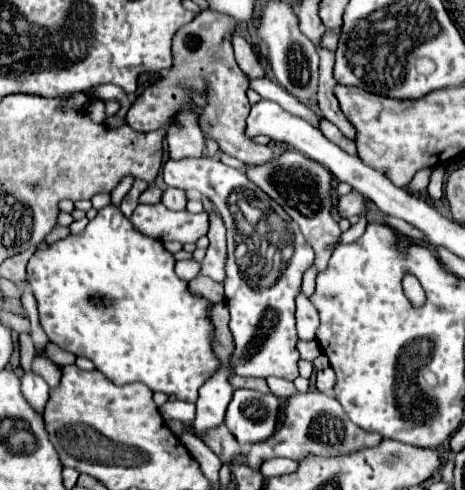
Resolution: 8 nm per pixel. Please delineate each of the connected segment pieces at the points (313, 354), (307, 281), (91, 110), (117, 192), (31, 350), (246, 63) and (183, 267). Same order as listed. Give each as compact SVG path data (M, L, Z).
M299 341L297 349L301 353L301 359L307 359L307 361L313 361L321 355L321 347L317 341Z
M311 267L311 269L307 271L307 275L303 275L303 293L305 293L307 297L311 297L313 291L315 291L315 277L317 277L317 269L315 269L315 267Z
M99 100L96 103L91 103L91 105L87 107L87 111L85 111L85 113L91 117L91 121L93 121L93 123L101 124L104 122L104 105L105 101Z
M126 176L121 180L118 186L111 192L111 204L115 206L119 206L123 197L128 193L130 188L132 187L133 180L135 177Z
M21 333L21 337L19 337L19 345L21 345L21 367L25 371L29 371L29 363L37 357L37 349L29 343L29 335L25 335L25 333Z
M234 34L232 37L232 45L234 48L235 58L241 71L247 73L251 79L255 77L265 77L265 69L259 61L259 55L253 51L253 47L245 41L245 37L241 35Z
M192 259L179 260L175 265L175 273L185 281L191 281L193 277L197 277L199 271L201 271L201 263Z

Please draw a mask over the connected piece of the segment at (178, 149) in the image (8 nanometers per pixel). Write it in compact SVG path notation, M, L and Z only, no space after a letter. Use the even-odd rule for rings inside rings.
M181 113L179 117L181 127L171 127L167 131L169 155L171 159L185 159L185 157L201 157L205 147L205 137L199 131L195 113Z

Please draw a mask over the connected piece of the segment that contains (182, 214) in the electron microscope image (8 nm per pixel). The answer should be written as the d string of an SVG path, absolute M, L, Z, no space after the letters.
M163 203L137 205L129 221L133 223L135 231L159 241L195 243L209 229L209 217L205 211L171 211Z

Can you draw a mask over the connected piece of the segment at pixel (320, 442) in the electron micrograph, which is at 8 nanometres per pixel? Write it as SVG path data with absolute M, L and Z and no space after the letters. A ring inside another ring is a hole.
M309 391L309 393L297 393L287 401L285 407L285 421L281 427L275 431L267 443L255 443L249 449L249 467L251 469L261 469L261 465L267 459L273 457L287 457L293 461L303 461L307 455L317 455L317 457L337 457L337 455L349 455L365 447L377 447L381 443L381 437L375 433L367 433L351 419L345 415L341 403L325 393Z

